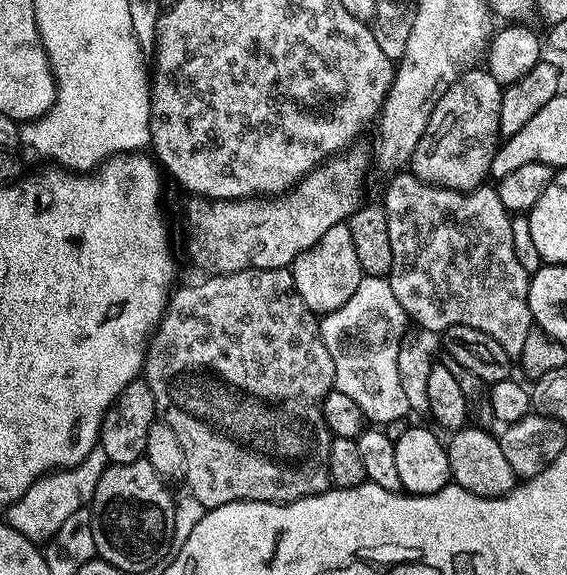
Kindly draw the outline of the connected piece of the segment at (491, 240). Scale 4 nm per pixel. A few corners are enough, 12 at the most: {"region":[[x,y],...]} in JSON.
{"region":[[410,171],[381,197],[389,281],[428,333],[518,358],[533,321],[494,187]]}

